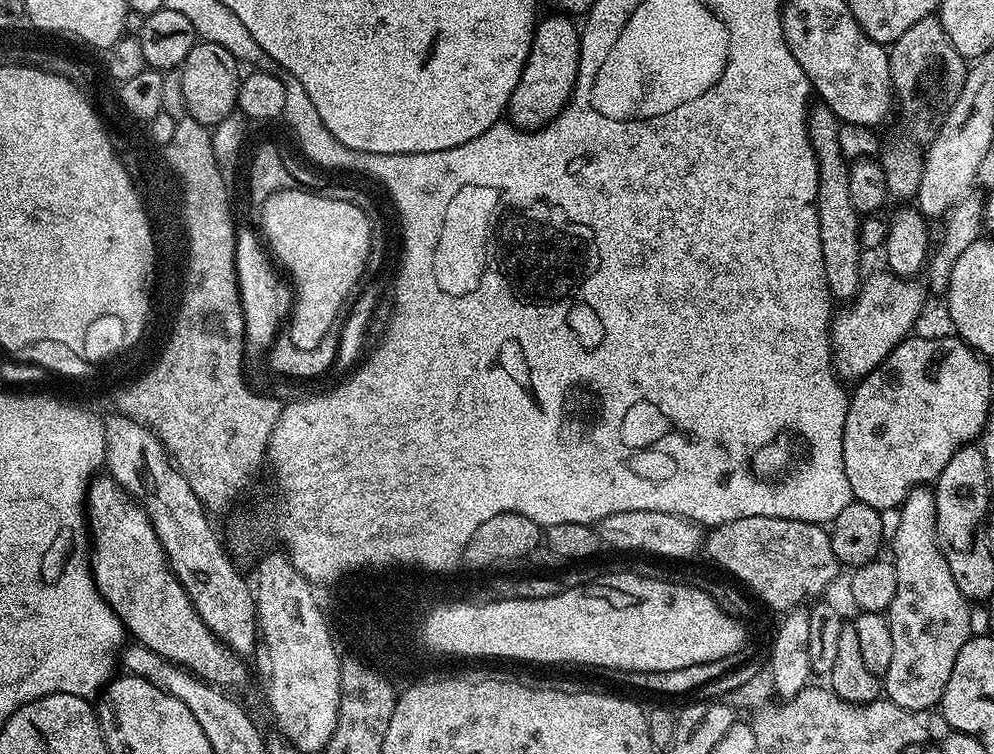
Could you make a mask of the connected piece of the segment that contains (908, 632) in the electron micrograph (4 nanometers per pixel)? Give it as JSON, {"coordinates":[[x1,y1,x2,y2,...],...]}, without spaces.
{"coordinates":[[927,485,912,488,896,515,898,515,898,522,892,540,894,550,892,561,897,575,897,589,886,613,893,635,893,660,890,662,886,676,883,677,882,688,887,699,894,701,903,709,920,714,923,713,922,710,930,707,933,709,939,703,958,652,972,635,973,615,970,602,958,590,954,576,950,573,949,563,946,562,940,543,937,542,935,491]]}

